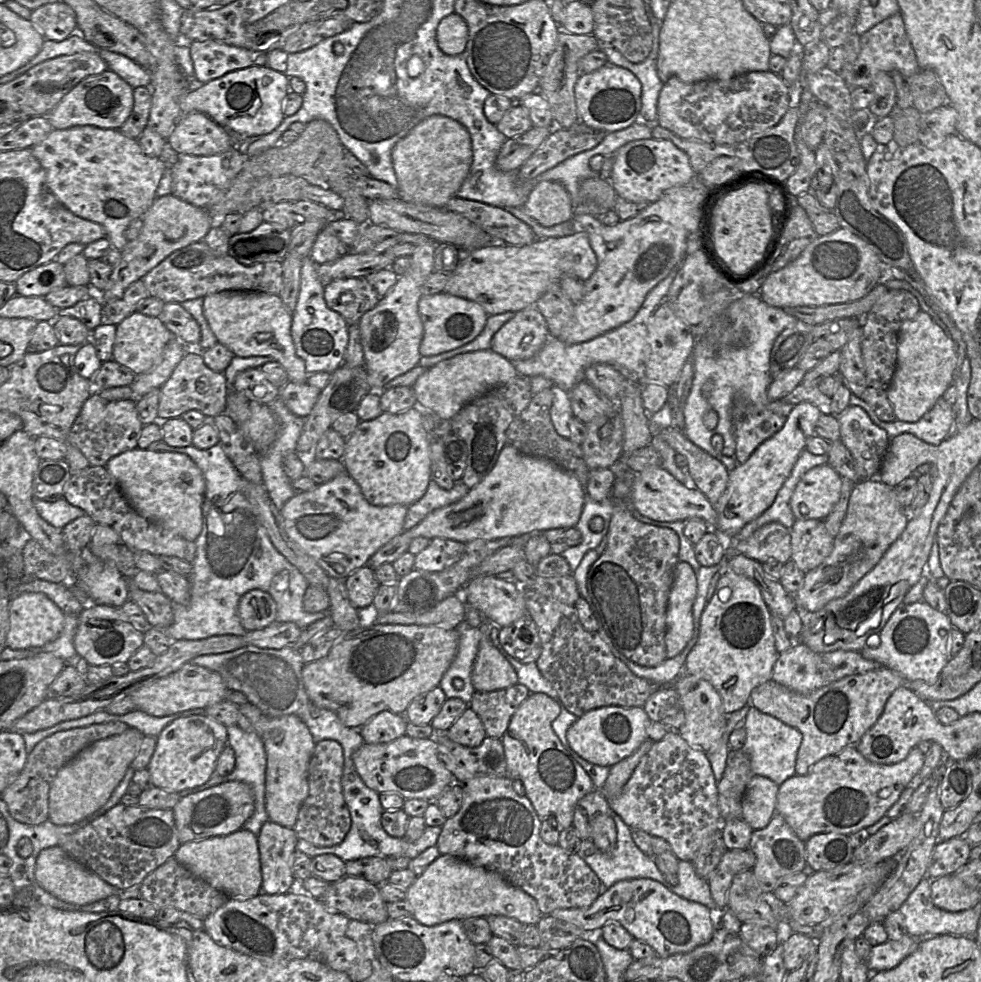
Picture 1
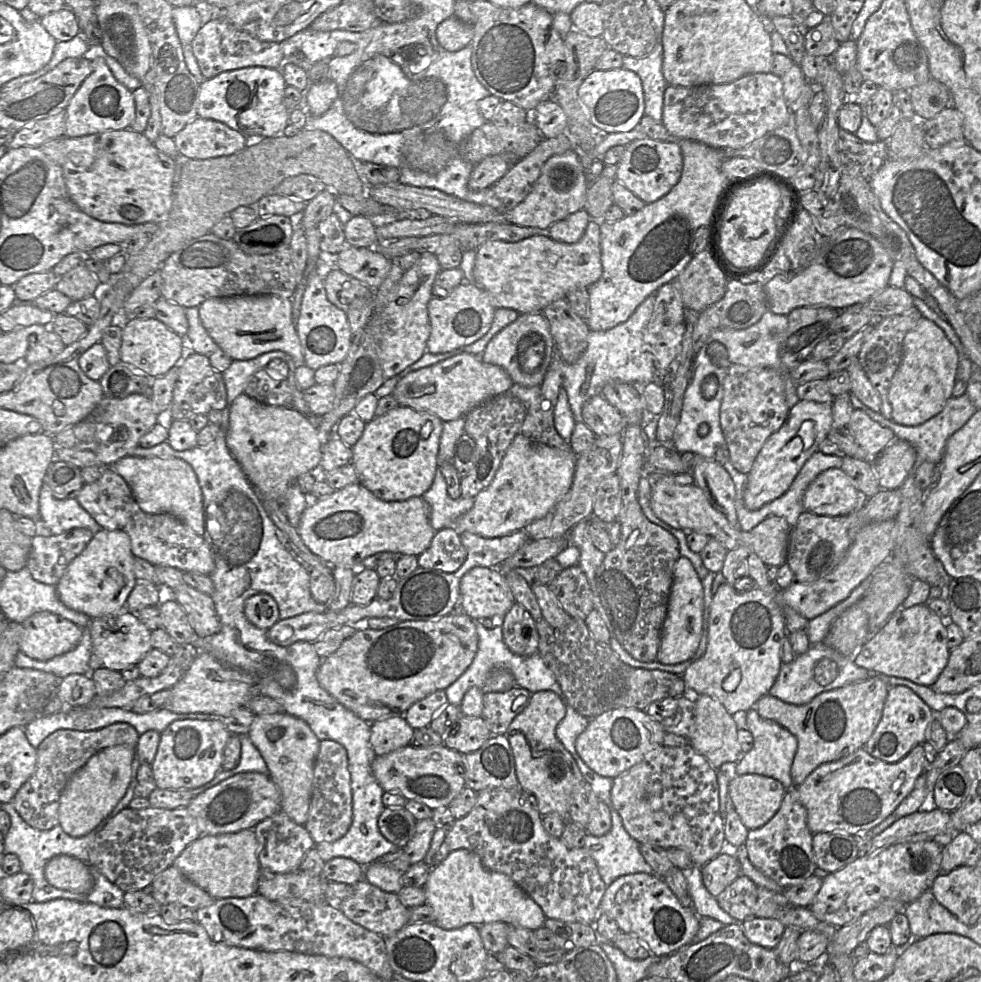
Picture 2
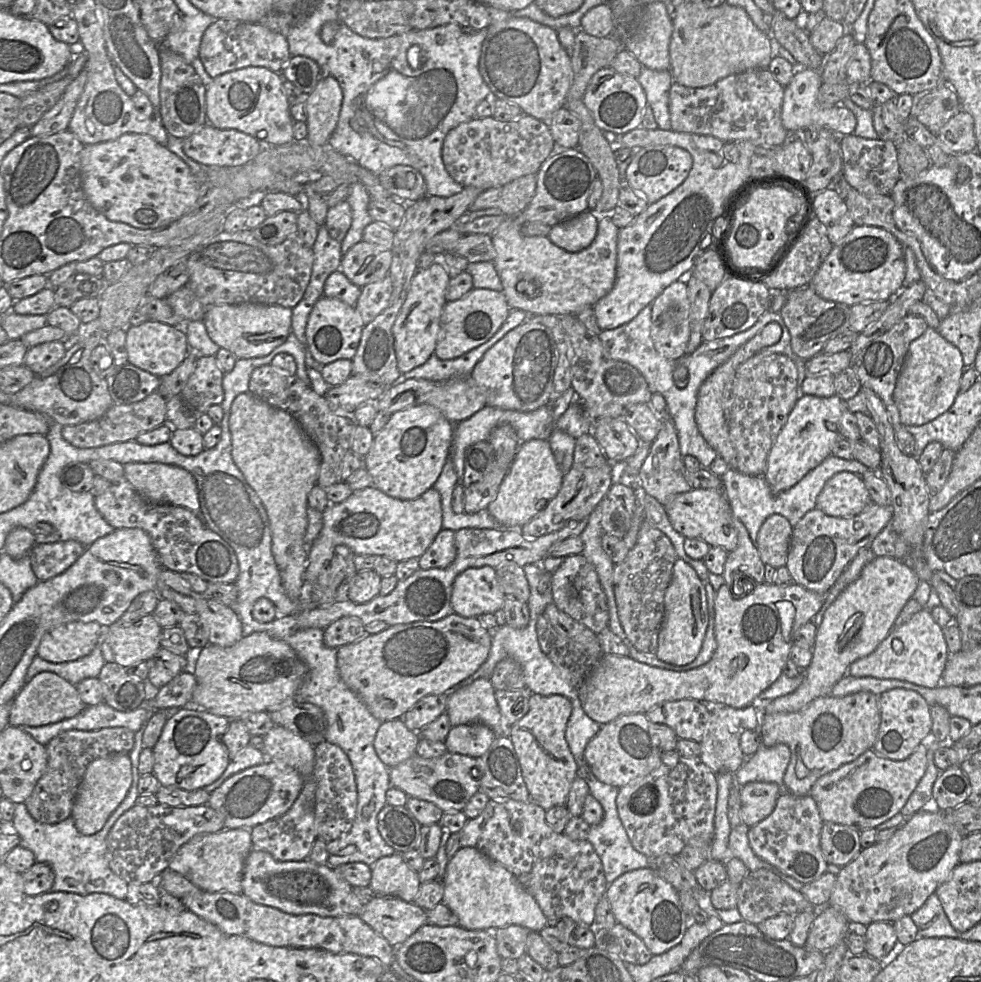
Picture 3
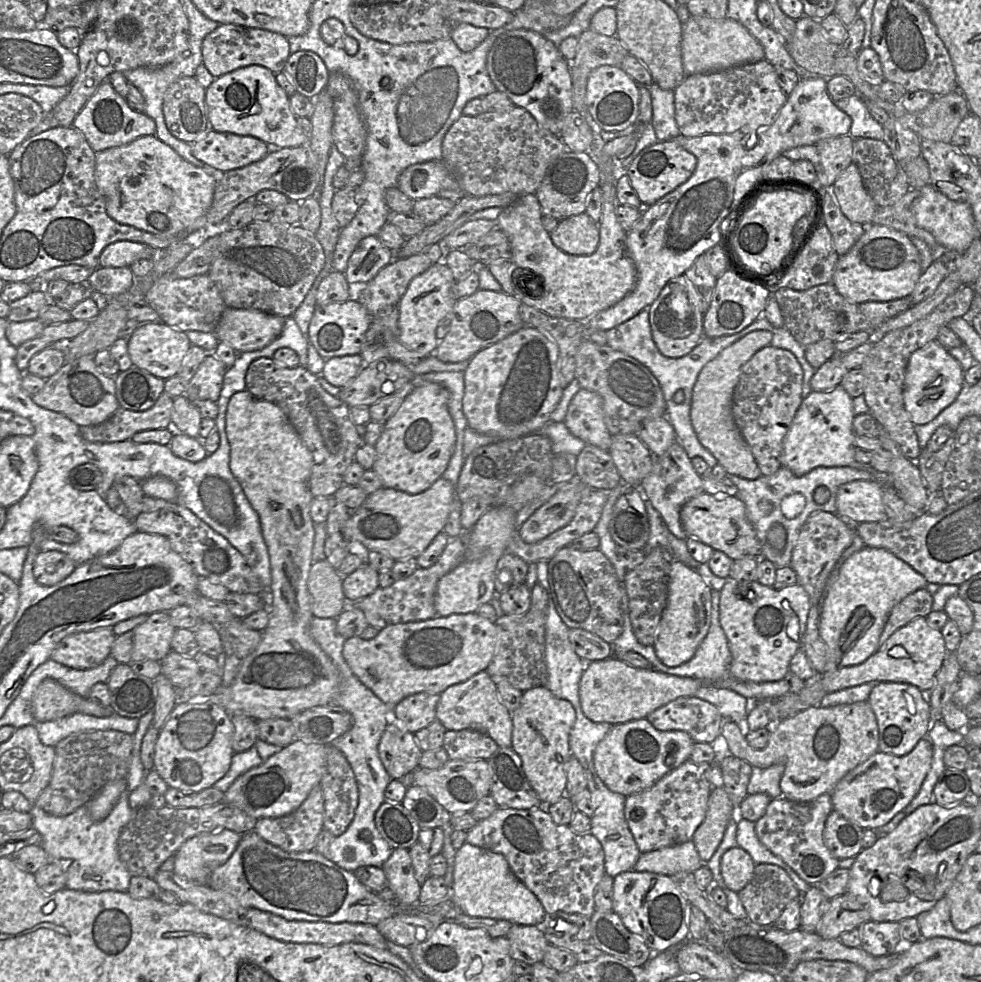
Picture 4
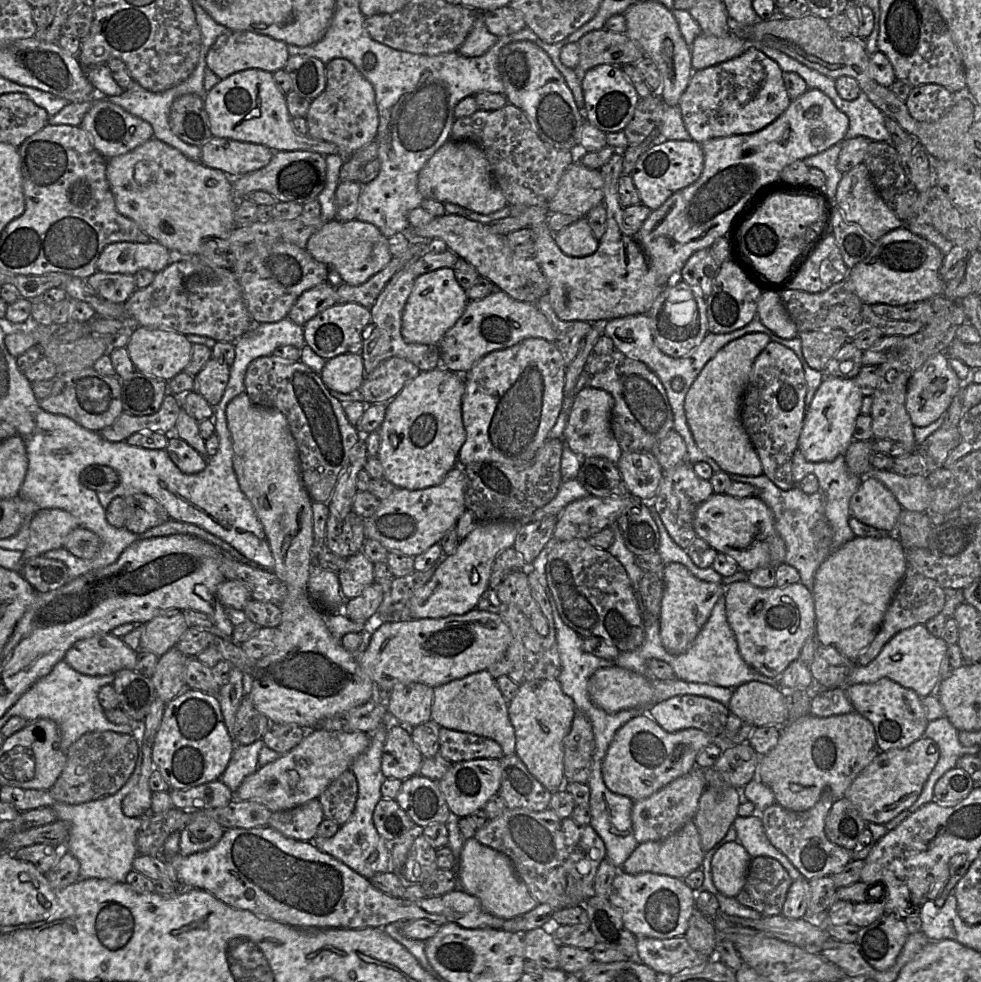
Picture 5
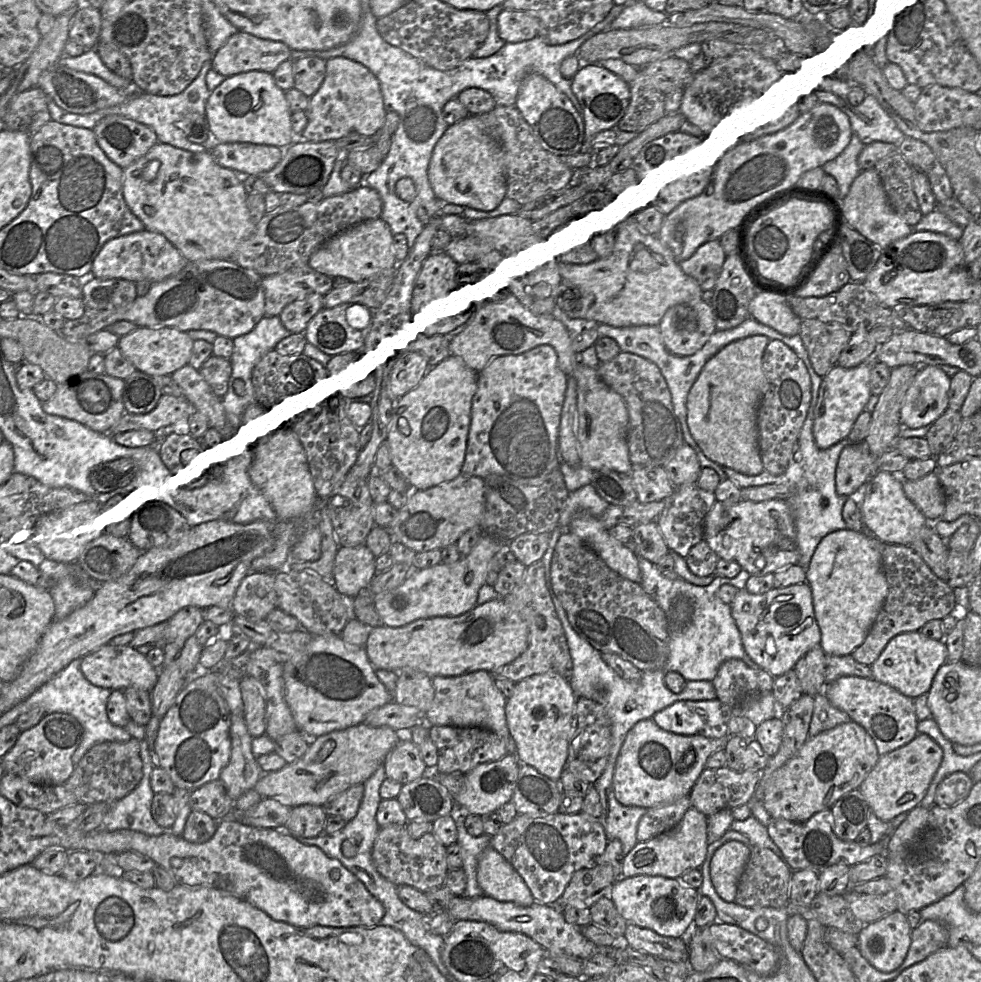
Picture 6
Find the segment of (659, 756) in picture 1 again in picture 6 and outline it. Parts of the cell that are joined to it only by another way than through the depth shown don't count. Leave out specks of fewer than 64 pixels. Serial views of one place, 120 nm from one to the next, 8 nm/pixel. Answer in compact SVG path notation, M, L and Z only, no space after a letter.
M684 796L673 803L648 808L637 828L637 841L644 842L674 828L692 807L690 796Z

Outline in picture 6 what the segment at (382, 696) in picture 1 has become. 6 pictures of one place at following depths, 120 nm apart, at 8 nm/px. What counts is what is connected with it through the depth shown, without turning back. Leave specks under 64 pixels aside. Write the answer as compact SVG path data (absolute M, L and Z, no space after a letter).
M502 597L475 605L459 616L417 619L401 627L381 625L370 628L358 619L350 618L340 636L348 646L365 646L375 669L399 672L403 668L413 668L431 678L478 670L493 671L519 657L529 642L527 624Z

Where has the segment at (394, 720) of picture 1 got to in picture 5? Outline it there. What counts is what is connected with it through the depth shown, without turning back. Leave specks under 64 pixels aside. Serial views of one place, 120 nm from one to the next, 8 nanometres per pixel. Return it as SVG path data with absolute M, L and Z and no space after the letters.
M394 722L387 732L381 770L386 778L406 780L419 774L423 755L414 743L410 729Z

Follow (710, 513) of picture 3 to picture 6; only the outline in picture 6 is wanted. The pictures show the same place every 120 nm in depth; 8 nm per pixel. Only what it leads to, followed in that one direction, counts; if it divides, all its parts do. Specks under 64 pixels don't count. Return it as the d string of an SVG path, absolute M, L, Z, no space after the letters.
M786 500L716 501L704 519L703 539L720 559L737 562L750 575L773 574L799 559L796 528Z

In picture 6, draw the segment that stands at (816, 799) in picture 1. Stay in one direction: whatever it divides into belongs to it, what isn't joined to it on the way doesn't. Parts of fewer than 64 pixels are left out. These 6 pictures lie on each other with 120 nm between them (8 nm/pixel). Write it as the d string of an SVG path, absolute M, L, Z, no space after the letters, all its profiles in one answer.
M918 733L906 745L881 755L859 786L871 811L883 821L891 821L902 812L918 806L943 759L943 749L928 734Z

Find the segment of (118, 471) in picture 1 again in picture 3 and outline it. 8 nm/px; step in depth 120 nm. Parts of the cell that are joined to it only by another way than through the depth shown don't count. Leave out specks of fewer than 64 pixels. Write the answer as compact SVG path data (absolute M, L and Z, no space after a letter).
M130 462L123 465L125 478L135 487L137 492L152 504L173 504L182 506L203 519L200 509L197 484L193 475L175 465L163 463Z

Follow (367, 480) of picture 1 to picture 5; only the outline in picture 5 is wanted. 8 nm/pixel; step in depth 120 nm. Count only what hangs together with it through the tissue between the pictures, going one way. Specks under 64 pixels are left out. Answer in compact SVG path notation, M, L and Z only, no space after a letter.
M438 366L429 371L421 371L402 391L387 403L385 418L379 427L380 447L378 459L384 470L384 479L397 488L420 490L439 485L458 464L458 455L466 440L462 420L462 399L465 392L463 374Z

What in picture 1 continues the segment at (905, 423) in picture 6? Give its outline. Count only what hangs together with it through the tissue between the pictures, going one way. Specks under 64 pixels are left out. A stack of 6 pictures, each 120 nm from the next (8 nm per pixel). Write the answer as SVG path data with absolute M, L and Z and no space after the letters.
M920 310L914 318L904 321L898 332L896 371L887 394L896 419L911 423L921 419L952 385L955 364L956 353L953 350L952 339L944 333L927 313Z

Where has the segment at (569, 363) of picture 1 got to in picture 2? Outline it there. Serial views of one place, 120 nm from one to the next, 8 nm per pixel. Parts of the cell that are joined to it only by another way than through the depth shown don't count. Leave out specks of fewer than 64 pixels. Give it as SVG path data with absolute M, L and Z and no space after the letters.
M656 294L650 295L639 305L631 317L605 331L591 331L588 346L580 358L573 364L562 361L563 382L570 409L576 421L581 421L582 408L587 400L601 394L608 382L624 382L640 388L647 383L656 382L662 386L662 377L654 365L654 355L646 342L647 323L653 313Z

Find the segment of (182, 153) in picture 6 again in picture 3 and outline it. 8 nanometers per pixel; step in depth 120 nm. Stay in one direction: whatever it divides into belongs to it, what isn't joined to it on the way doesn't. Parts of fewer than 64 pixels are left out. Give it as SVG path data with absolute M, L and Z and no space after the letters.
M125 133L115 140L85 145L81 152L80 161L82 188L92 206L110 221L123 222L138 229L159 229L178 220L195 206L206 188L209 188L206 183L206 174L205 182L200 182L181 158L147 134Z

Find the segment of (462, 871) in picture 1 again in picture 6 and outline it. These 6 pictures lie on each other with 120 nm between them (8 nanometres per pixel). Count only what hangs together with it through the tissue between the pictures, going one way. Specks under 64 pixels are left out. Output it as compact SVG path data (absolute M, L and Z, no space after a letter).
M486 848L478 859L477 882L484 895L501 902L513 902L520 906L530 906L535 902L531 891L515 868L494 848Z

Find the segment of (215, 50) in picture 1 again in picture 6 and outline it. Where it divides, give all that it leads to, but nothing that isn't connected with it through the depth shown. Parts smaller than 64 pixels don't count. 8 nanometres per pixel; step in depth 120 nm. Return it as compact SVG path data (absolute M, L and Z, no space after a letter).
M238 31L213 55L212 69L225 77L248 71L272 74L283 61L290 58L291 50L283 42Z

